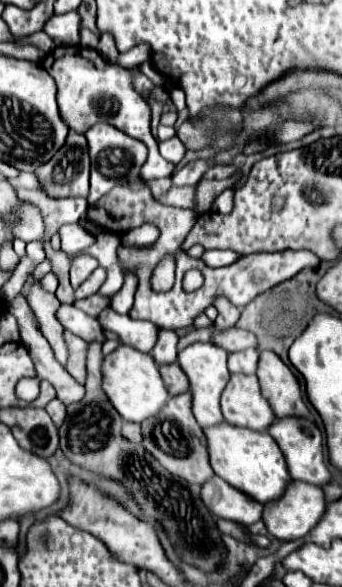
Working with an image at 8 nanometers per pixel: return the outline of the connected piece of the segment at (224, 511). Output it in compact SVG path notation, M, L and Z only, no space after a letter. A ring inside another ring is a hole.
M213 475L201 485L201 499L203 499L203 505L207 505L207 509L217 517L237 521L245 527L261 521L263 505L247 497L239 489L227 485L217 475Z

